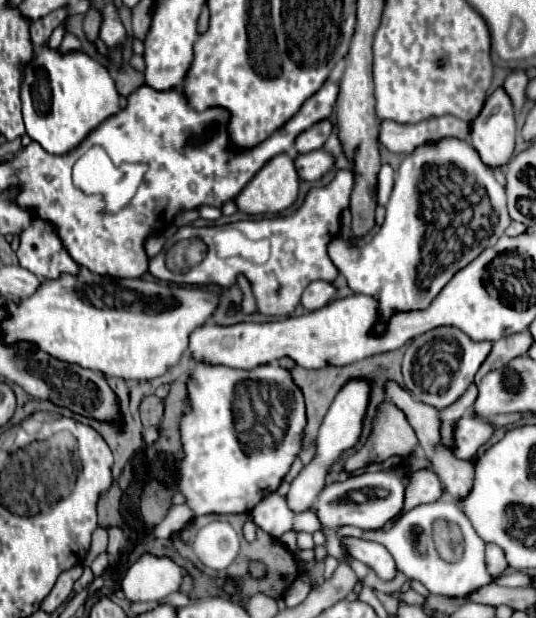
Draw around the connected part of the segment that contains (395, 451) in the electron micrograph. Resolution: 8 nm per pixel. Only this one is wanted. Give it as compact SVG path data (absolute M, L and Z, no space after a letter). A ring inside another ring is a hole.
M383 403L373 423L373 431L367 443L349 457L351 465L371 465L383 463L389 457L407 459L419 449L413 427L405 419L405 413L393 403Z

